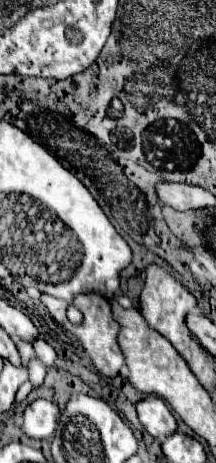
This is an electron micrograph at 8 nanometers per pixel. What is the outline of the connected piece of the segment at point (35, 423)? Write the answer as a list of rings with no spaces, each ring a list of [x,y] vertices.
[[[36,399],[24,409],[22,431],[32,439],[46,439],[52,435],[58,421],[60,407],[48,399]]]

